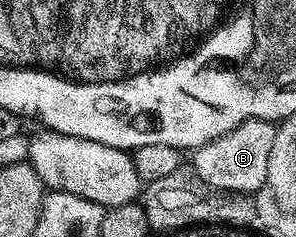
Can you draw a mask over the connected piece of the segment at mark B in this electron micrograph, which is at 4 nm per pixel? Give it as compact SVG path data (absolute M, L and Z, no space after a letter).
M244 121L231 131L211 139L192 150L191 168L194 173L216 189L236 193L256 194L267 179L267 159L271 159L271 146L275 143L277 125L271 121Z

